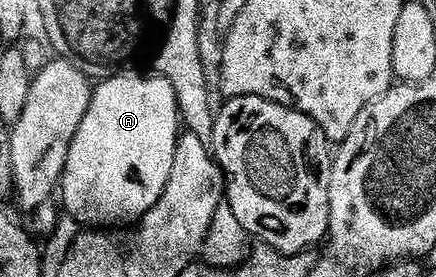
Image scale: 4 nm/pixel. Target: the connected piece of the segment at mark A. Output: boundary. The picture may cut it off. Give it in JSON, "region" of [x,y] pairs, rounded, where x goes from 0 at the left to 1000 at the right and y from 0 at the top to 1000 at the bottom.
{"region":[[[321,267],[330,274],[250,274],[245,289],[227,292],[218,307],[211,365],[197,397],[197,426],[188,426],[188,455],[179,455],[179,484],[165,502],[161,556],[151,570],[147,632],[138,643],[135,675],[147,679],[147,751],[154,776],[165,780],[186,816],[229,816],[220,809],[257,809],[264,794],[319,798],[372,715],[372,686],[381,686],[381,657],[390,657],[390,614],[399,599],[399,542],[404,538],[404,495],[417,462],[417,437],[404,383],[404,343],[365,267]]]}

